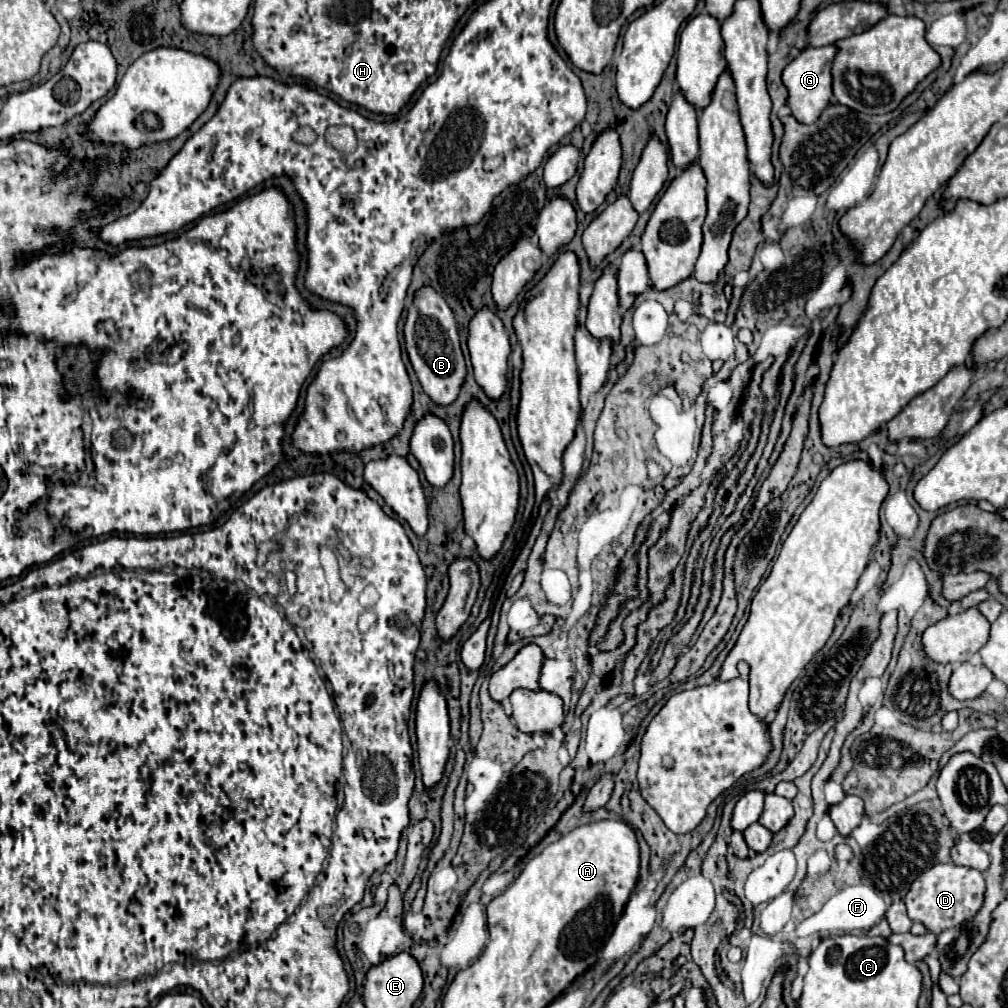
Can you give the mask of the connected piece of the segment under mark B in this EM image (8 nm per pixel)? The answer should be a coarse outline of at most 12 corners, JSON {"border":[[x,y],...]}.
{"border":[[422,287],[404,337],[424,393],[454,403],[466,379],[454,315]]}

